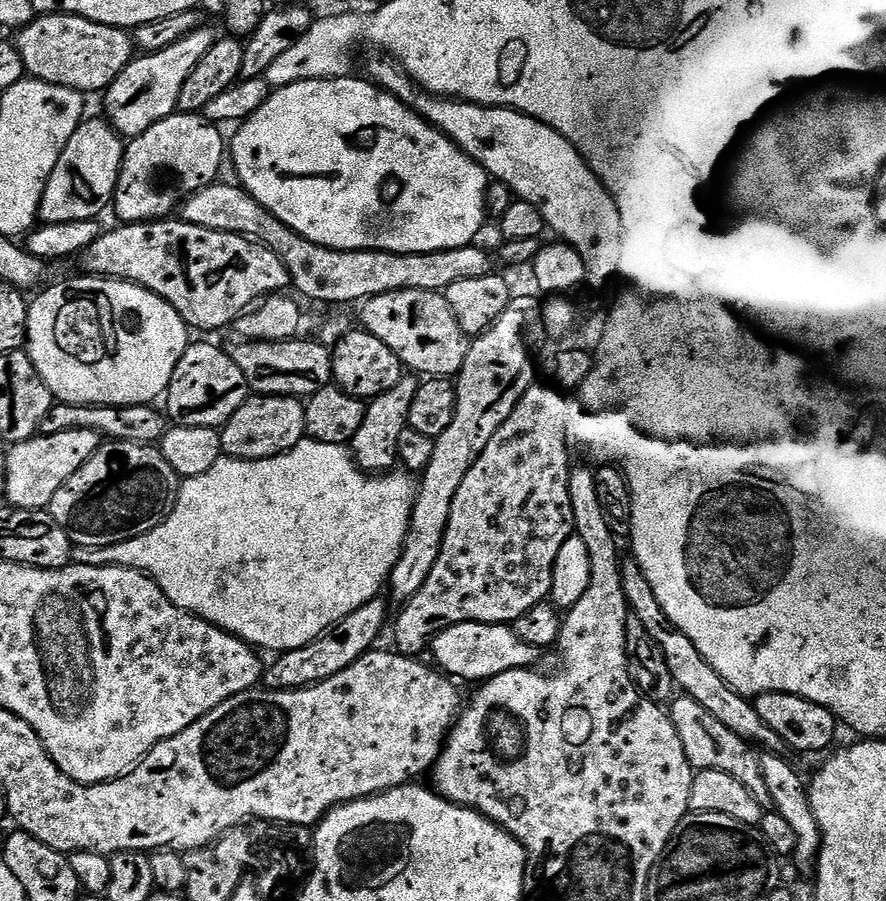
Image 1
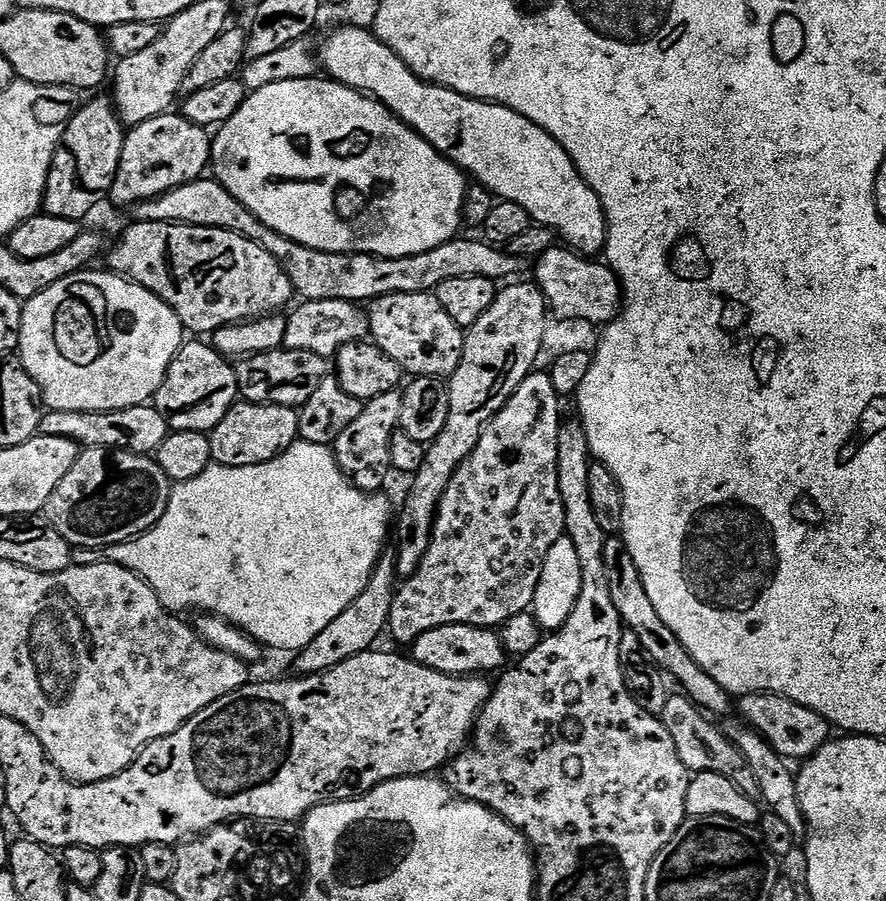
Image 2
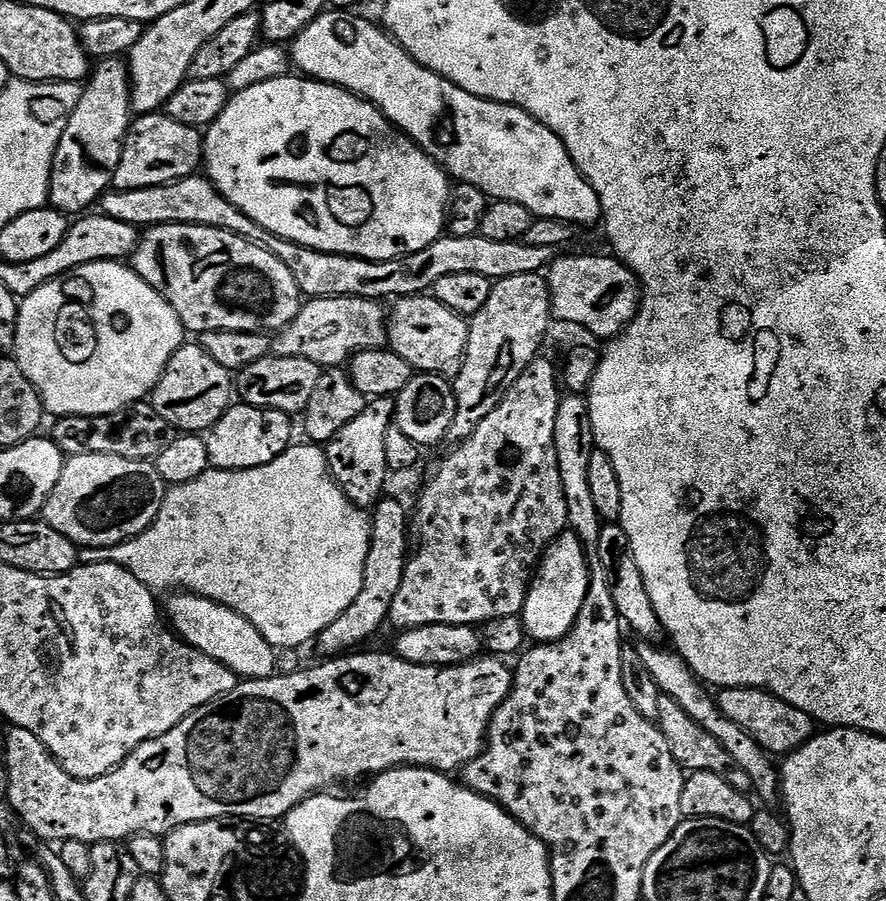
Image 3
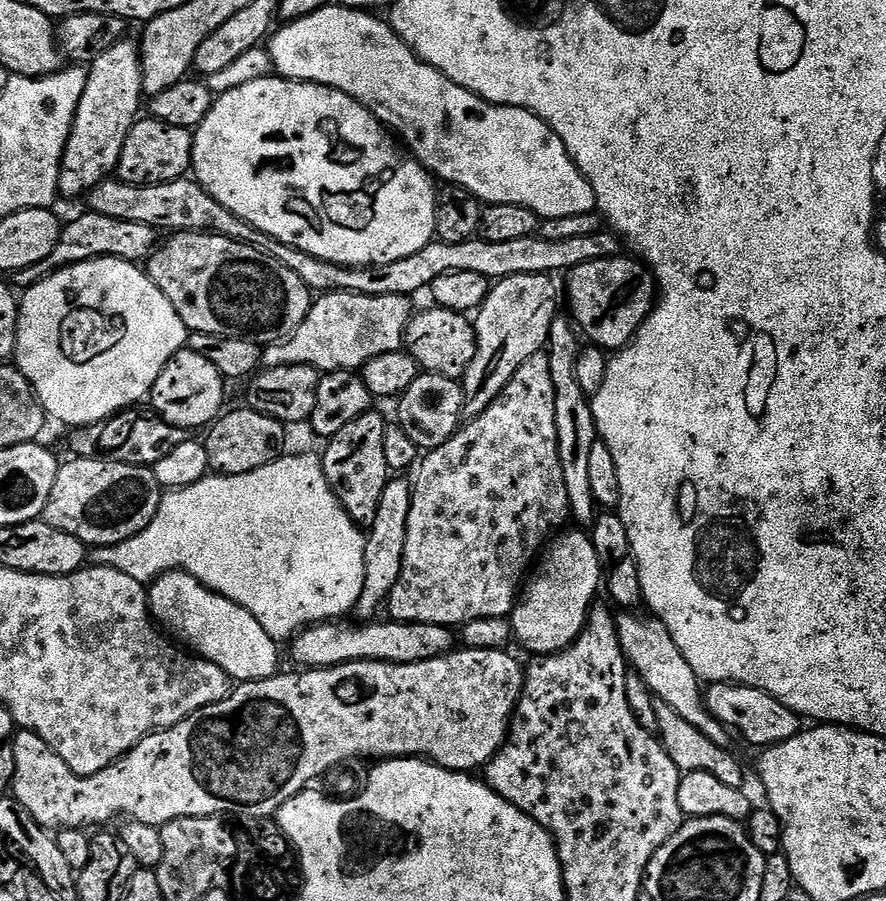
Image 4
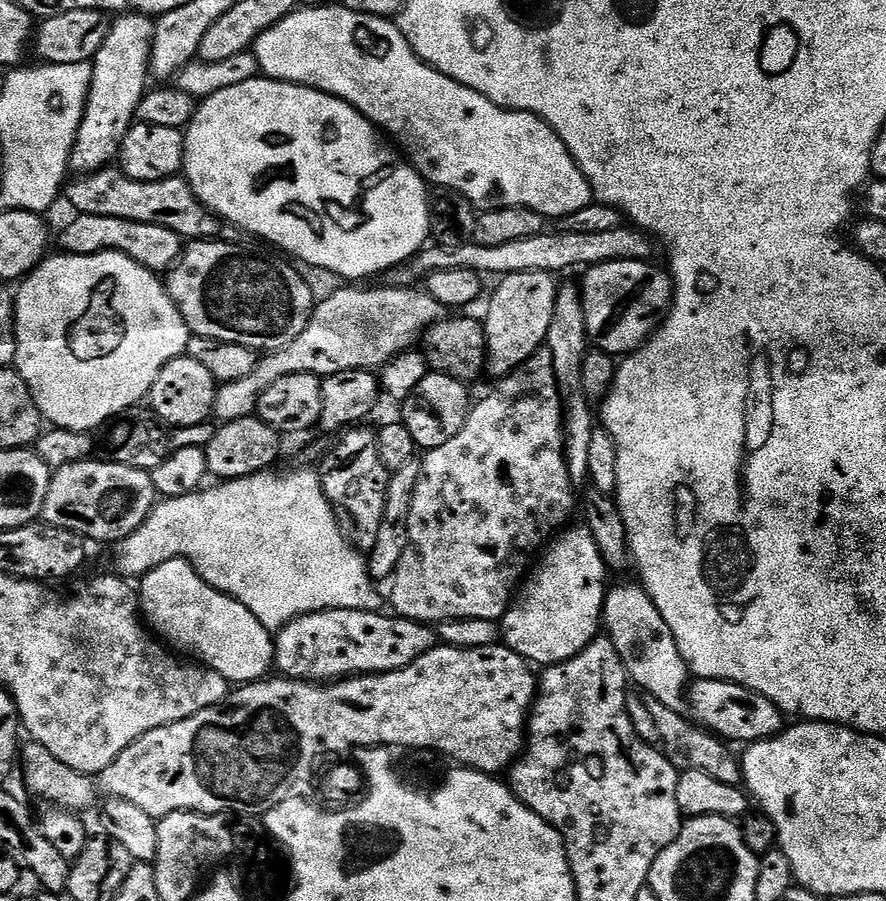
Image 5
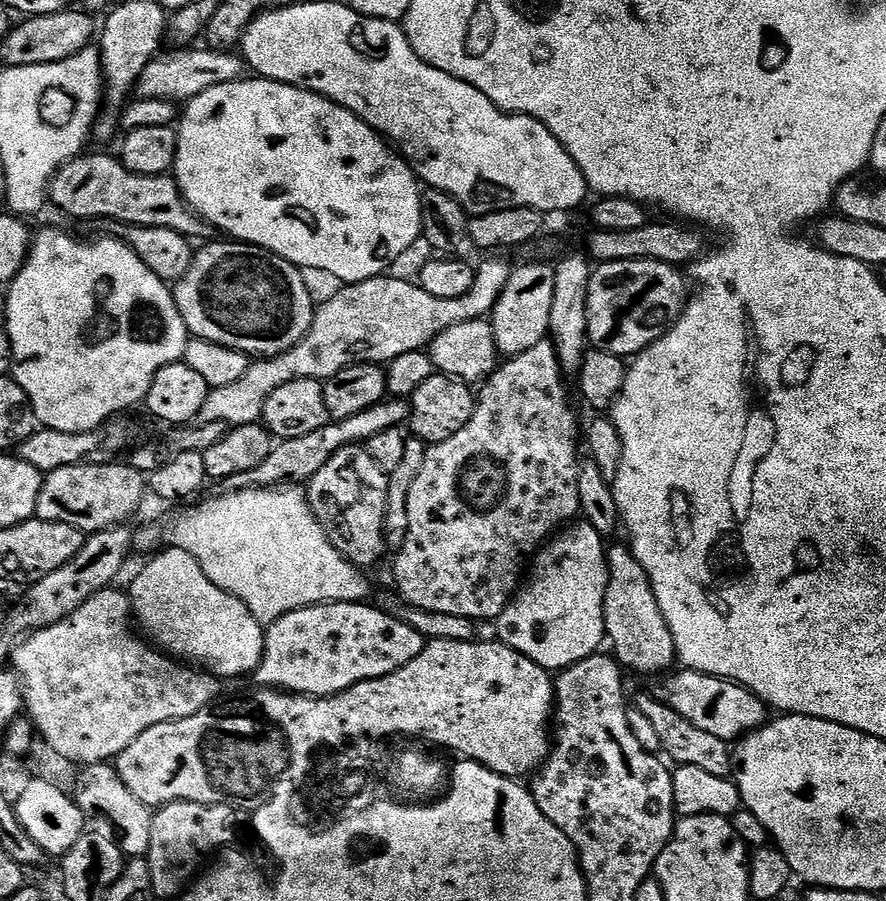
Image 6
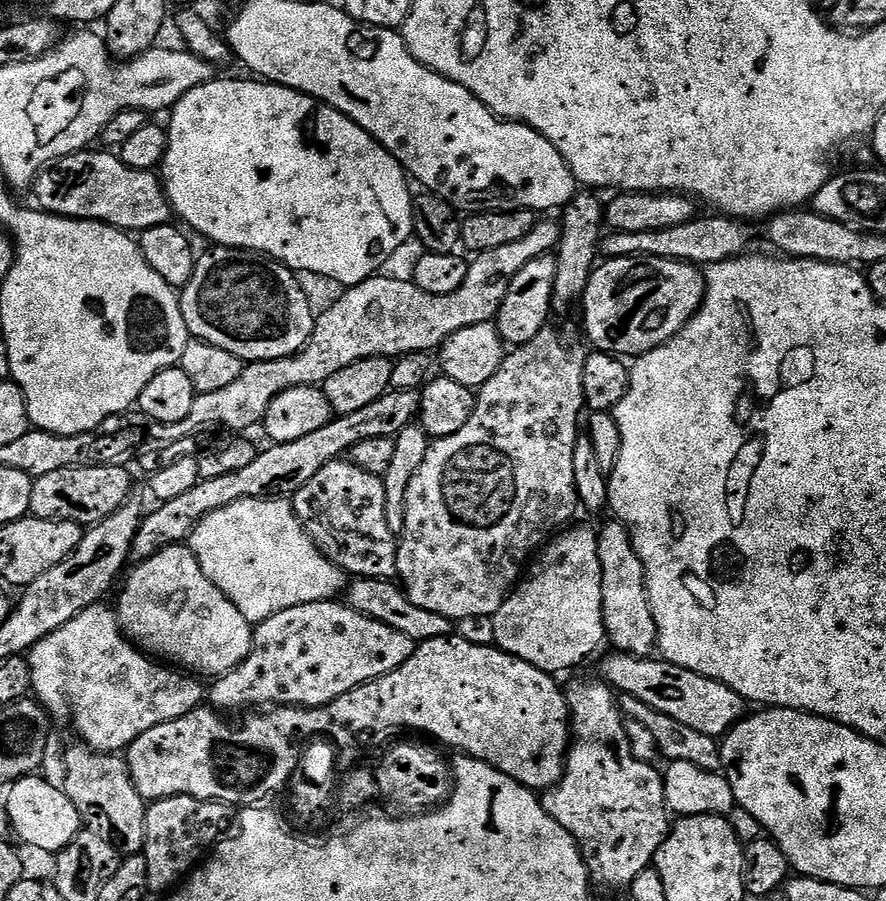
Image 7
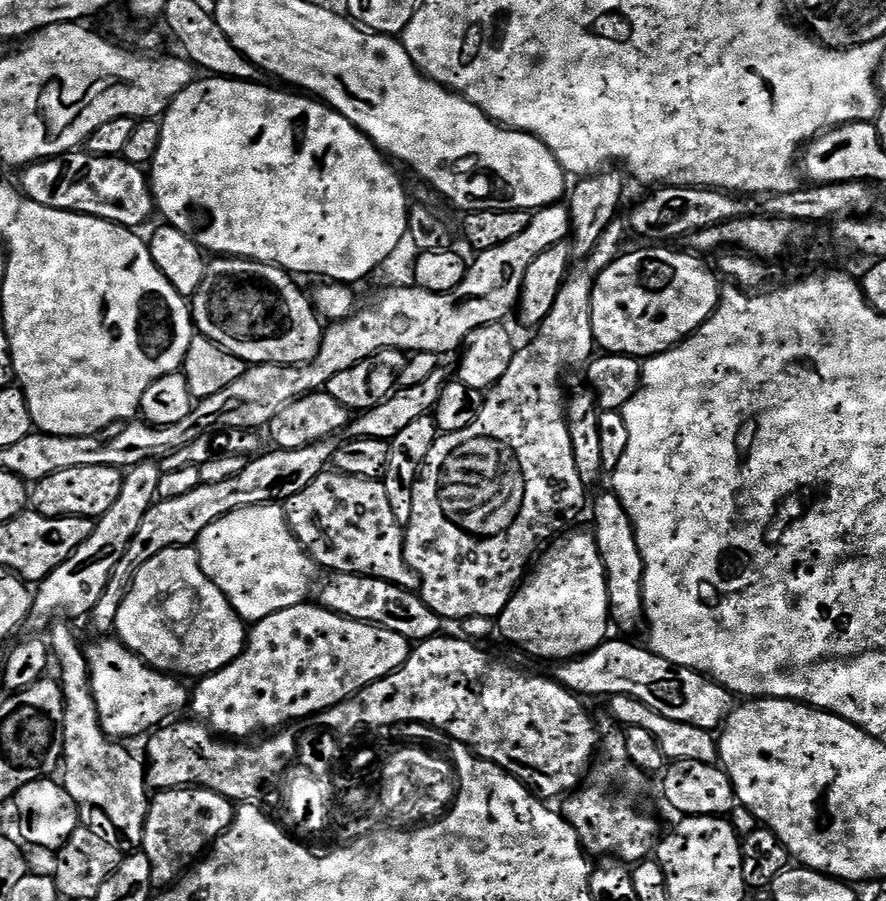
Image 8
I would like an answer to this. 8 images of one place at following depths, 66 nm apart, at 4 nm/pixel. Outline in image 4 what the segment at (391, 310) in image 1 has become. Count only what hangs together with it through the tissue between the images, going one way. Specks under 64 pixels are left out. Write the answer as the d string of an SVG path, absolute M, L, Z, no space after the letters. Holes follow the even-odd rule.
M431 306L425 312L417 311L408 323L404 335L406 350L416 359L425 372L433 372L451 380L460 380L474 362L476 330L473 321L463 312L451 312L439 306Z

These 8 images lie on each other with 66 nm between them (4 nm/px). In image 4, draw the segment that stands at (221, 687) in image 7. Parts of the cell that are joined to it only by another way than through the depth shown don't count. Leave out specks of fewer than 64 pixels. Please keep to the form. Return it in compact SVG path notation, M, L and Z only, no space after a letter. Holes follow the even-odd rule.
M325 622L313 624L296 633L290 641L293 665L304 670L333 668L355 660L377 660L387 664L413 664L430 658L445 656L453 651L451 627L442 624L402 624L387 622L360 622L351 628L348 622Z

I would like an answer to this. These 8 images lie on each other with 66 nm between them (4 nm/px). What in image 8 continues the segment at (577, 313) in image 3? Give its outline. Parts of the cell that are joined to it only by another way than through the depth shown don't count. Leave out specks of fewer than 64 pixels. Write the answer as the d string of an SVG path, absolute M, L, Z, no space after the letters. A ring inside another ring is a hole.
M640 246L637 252L625 251L596 280L592 295L592 325L597 345L604 352L647 358L682 343L712 317L720 304L722 291L717 273L691 251L675 252L672 246Z

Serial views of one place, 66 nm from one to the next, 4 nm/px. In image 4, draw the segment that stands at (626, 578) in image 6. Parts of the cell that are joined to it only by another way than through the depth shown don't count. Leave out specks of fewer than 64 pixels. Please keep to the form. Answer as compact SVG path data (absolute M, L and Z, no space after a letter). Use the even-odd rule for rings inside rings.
M628 610L616 616L618 642L631 671L640 676L642 682L646 682L655 699L666 702L666 706L674 709L674 714L686 718L686 722L690 722L694 730L706 734L706 738L710 738L714 746L728 748L729 728L722 722L718 722L718 718L714 718L714 714L710 714L710 710L704 705L702 681L696 677L694 670L690 670L690 662L682 658L682 650L674 646L674 638L670 638L664 623L651 614L635 616L636 614L635 611Z

